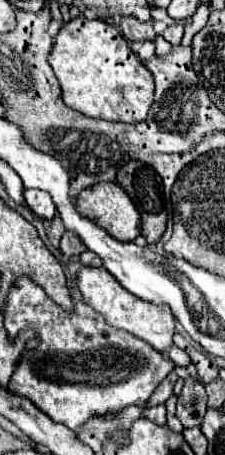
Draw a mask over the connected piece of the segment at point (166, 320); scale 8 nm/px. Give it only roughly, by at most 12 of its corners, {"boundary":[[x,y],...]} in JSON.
{"boundary":[[82,266],[82,300],[110,326],[172,344],[168,306],[150,306],[118,286],[106,268]]}

